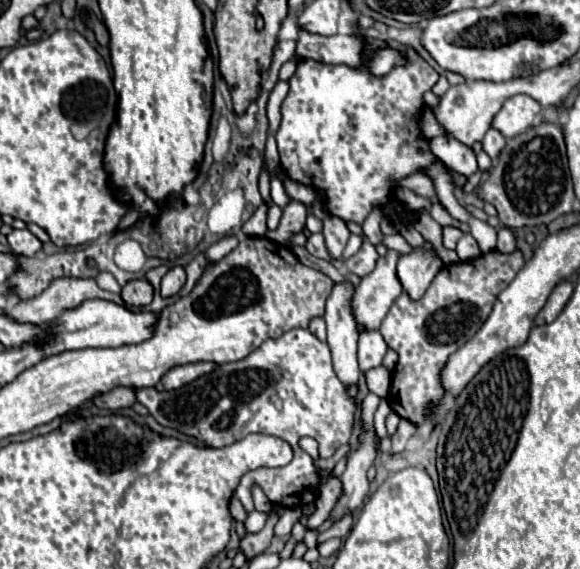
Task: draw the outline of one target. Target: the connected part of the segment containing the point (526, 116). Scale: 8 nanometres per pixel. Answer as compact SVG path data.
M526 94L512 96L504 102L500 112L494 116L492 128L498 130L504 138L514 138L516 134L532 126L532 120L538 110L540 110L540 104L530 96Z

